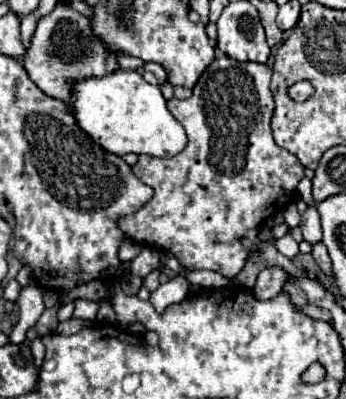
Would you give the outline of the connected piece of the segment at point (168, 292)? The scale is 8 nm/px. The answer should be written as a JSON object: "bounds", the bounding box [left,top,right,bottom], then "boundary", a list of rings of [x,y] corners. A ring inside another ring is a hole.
{"bounds":[152,274,190,310],"boundary":[[[176,274],[170,282],[162,284],[154,294],[152,294],[152,304],[156,304],[158,310],[166,310],[170,304],[182,302],[190,292],[190,284],[182,274]]]}

